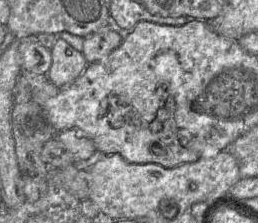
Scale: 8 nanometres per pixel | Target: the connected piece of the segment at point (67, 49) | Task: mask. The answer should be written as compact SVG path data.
M59 37L50 51L52 62L47 76L58 88L75 81L89 64L82 51L77 51L67 41Z

